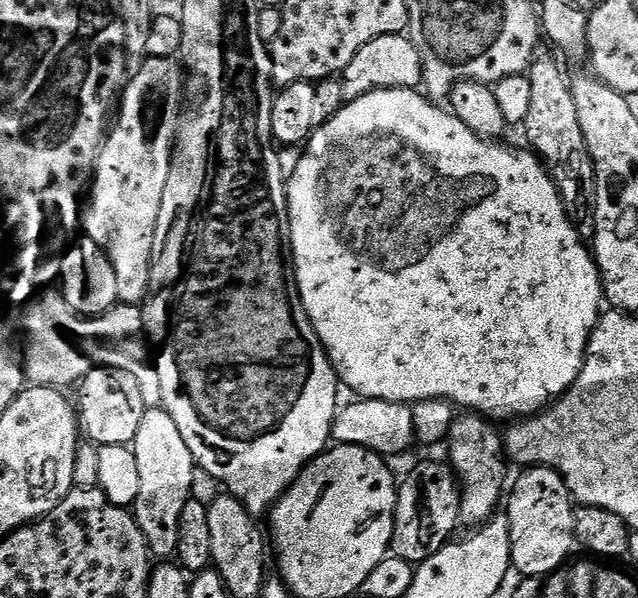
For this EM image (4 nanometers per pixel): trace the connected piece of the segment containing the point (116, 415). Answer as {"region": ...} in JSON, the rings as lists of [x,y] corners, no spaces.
{"region":[[[97,367],[84,376],[79,382],[80,401],[78,400],[78,420],[83,436],[91,444],[101,445],[126,445],[131,446],[138,435],[138,426],[142,424],[142,415],[145,411],[145,403],[142,399],[142,387],[138,387],[138,379],[121,369],[105,369]]]}

